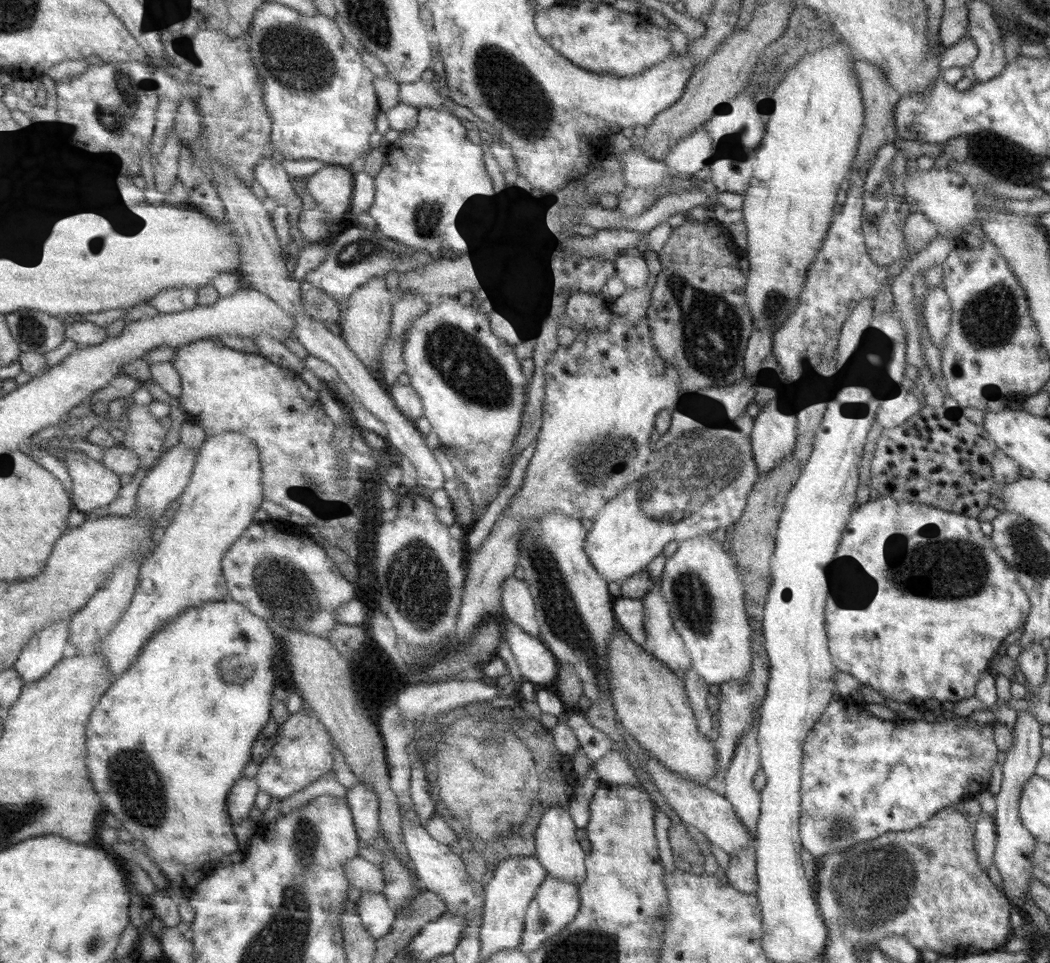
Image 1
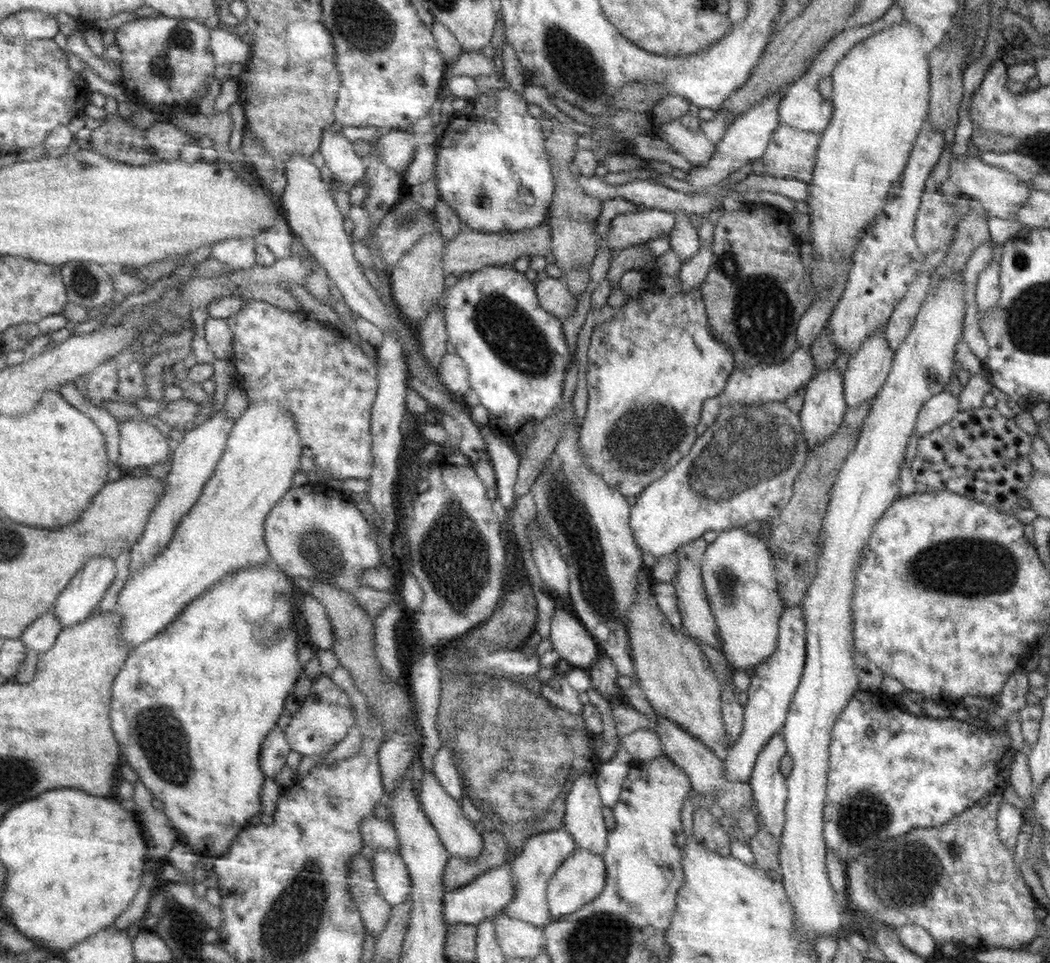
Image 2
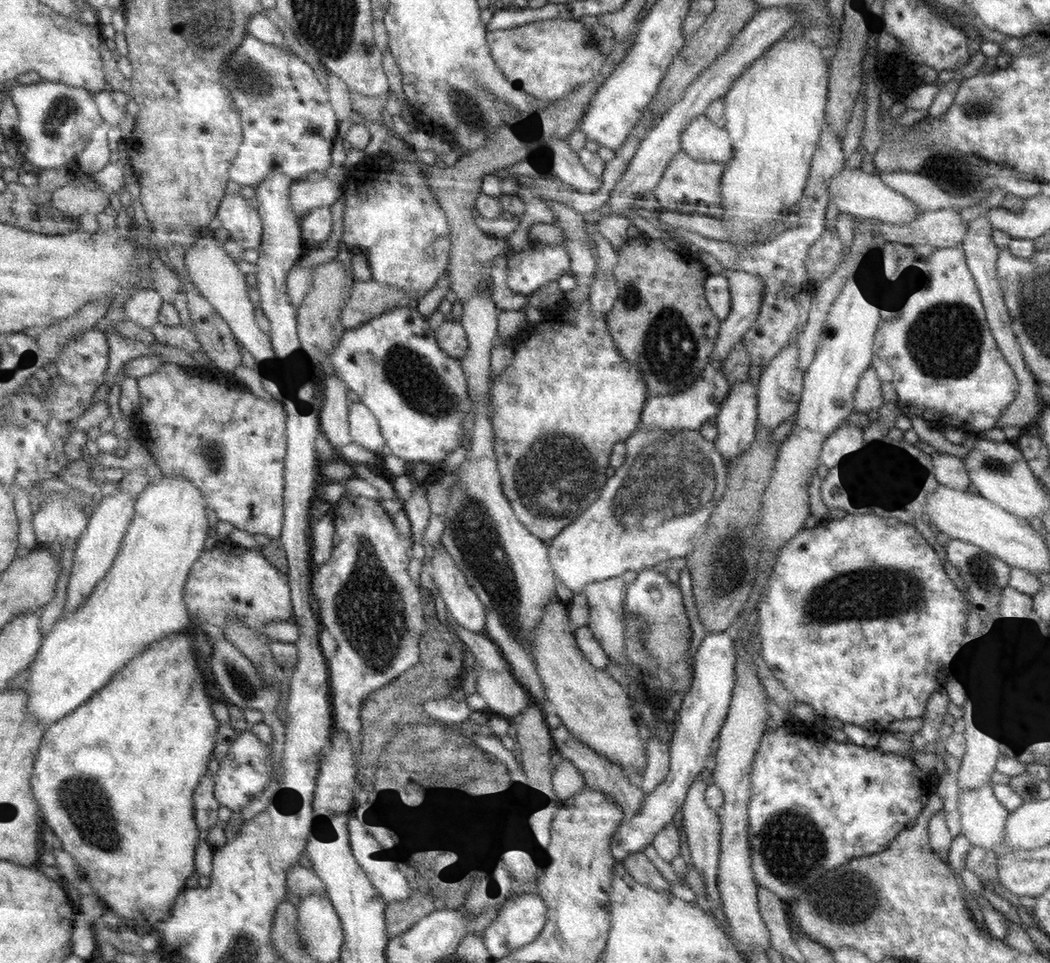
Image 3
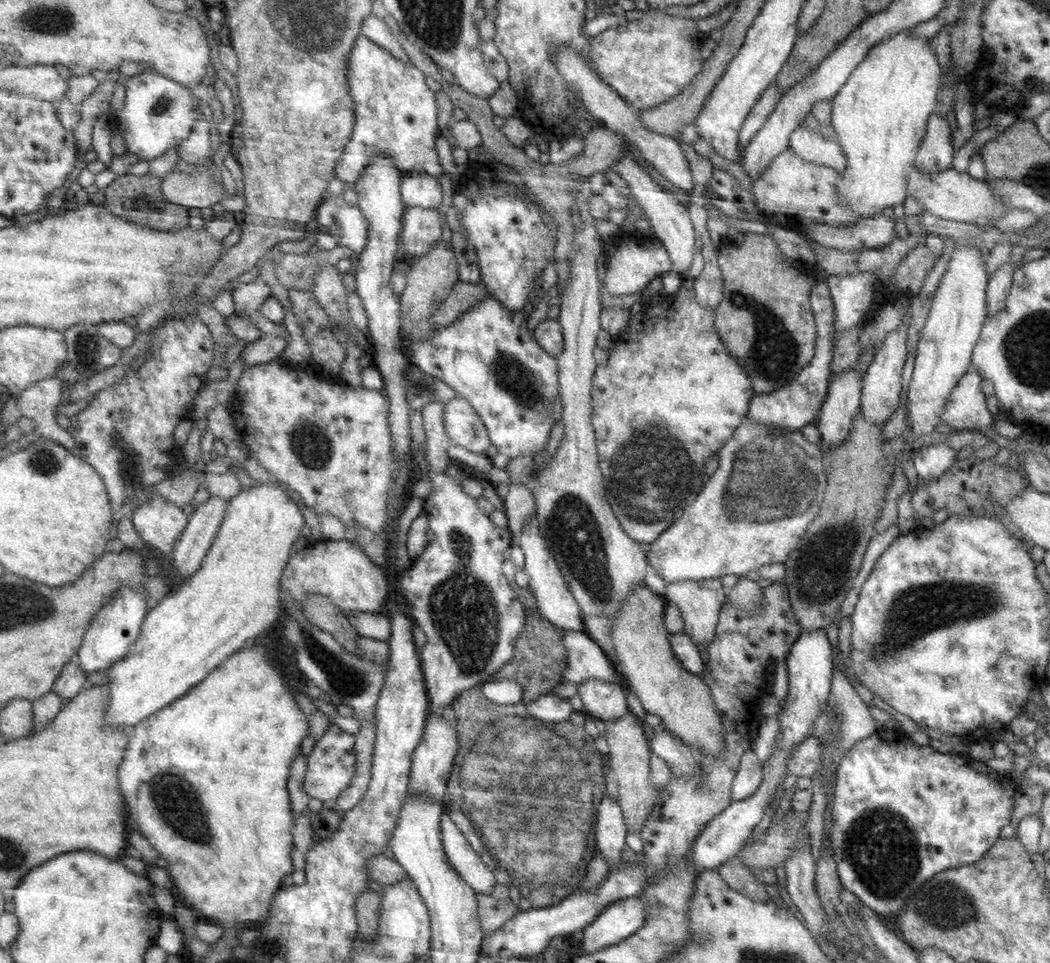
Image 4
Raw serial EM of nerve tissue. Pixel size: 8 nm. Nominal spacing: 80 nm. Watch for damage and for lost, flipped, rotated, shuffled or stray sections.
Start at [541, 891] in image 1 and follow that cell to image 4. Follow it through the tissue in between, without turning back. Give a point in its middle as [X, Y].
[619, 921]

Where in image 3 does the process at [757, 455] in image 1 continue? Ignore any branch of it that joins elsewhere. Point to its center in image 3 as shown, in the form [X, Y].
[736, 422]

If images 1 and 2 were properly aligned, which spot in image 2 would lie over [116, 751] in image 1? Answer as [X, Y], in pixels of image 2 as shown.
[146, 705]

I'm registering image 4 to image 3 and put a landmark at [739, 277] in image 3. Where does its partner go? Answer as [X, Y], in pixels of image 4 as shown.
[842, 282]

